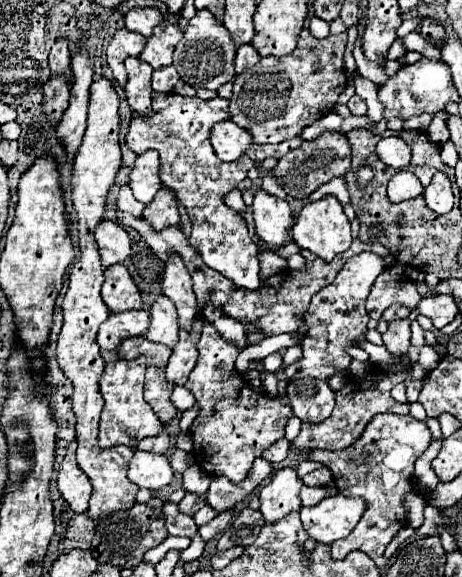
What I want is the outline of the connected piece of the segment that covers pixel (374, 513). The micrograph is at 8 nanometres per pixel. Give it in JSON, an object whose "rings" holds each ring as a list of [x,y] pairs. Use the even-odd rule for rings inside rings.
{"rings":[[[382,413],[374,417],[362,437],[342,451],[310,451],[308,459],[320,461],[334,473],[336,489],[346,497],[362,497],[366,501],[366,511],[354,531],[332,543],[332,557],[344,559],[350,551],[364,551],[368,557],[384,555],[386,545],[392,537],[406,525],[406,511],[402,507],[402,495],[414,487],[414,461],[428,449],[432,435],[426,423],[414,419],[412,415]]]}

